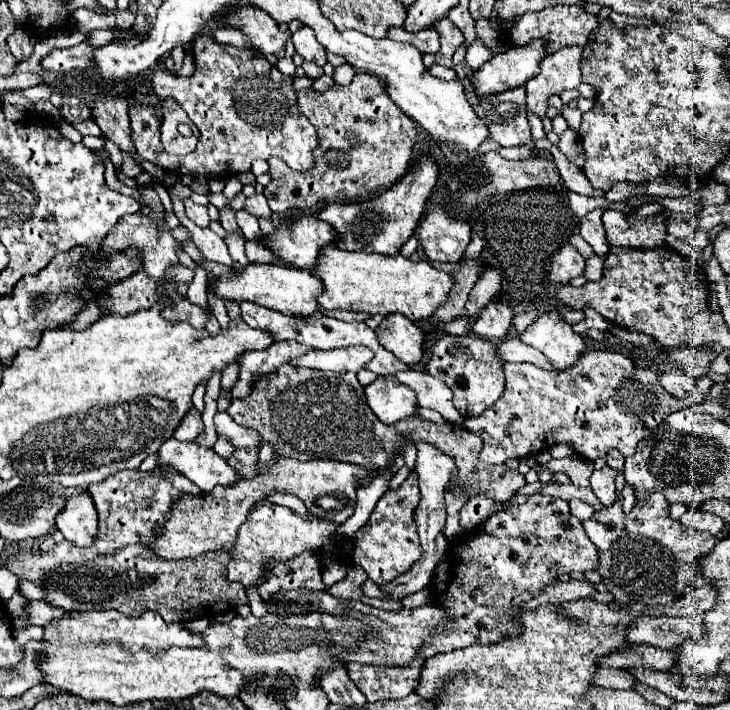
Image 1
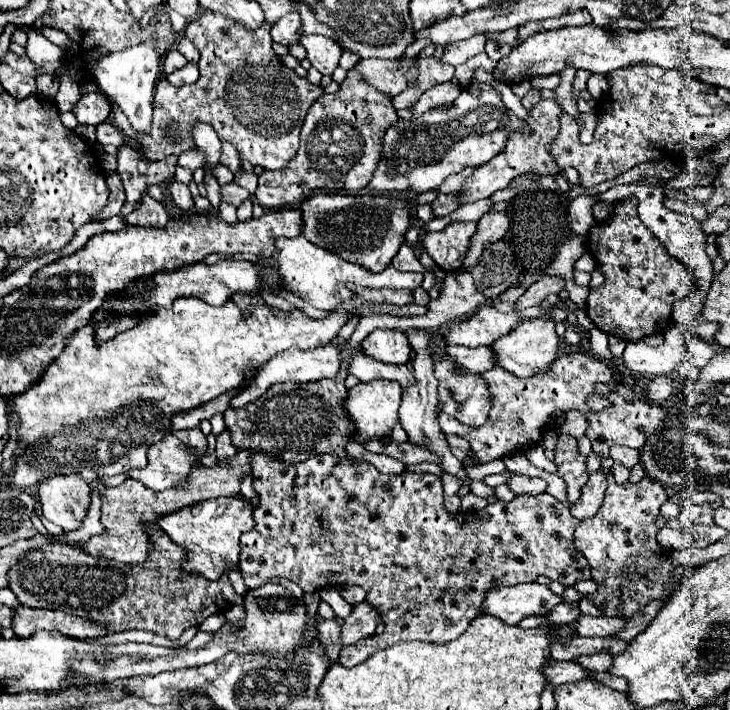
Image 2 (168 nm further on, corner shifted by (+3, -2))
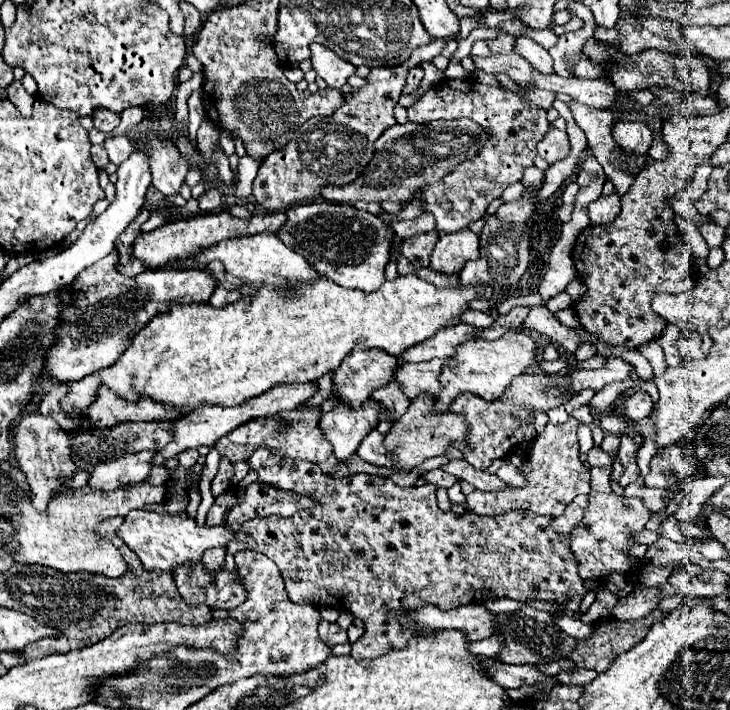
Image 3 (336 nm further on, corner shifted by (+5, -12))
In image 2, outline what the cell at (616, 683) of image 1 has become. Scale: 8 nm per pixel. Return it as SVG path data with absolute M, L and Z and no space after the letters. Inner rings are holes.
M553 658L545 668L541 668L541 672L547 676L547 680L553 686L559 686L565 682L575 682L575 680L587 676L587 670L583 666L579 666L577 662L559 662Z

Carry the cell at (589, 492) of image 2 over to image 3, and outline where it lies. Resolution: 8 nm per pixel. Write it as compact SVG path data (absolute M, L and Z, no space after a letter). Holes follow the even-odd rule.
M577 496L573 498L573 502L567 506L567 510L559 516L559 518L553 518L551 526L557 530L557 532L563 532L563 534L569 534L579 522L581 522L581 516L585 514L585 508L589 506L589 498L587 496Z

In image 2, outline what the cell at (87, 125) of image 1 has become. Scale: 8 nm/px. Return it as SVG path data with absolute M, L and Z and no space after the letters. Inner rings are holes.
M103 122L97 126L97 142L103 144L103 146L115 146L115 148L121 148L123 142L125 142L125 136L121 134L119 128L115 128L113 124L109 122Z

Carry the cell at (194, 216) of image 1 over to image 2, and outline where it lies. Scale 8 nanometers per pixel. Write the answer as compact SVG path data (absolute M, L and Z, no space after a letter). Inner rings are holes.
M171 180L169 184L169 190L171 190L171 196L175 200L175 204L183 210L183 212L193 212L193 198L189 194L189 188L177 180Z

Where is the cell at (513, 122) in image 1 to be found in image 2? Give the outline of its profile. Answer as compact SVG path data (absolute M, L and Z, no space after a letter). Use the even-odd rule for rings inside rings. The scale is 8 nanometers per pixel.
M471 82L471 84L479 86L483 90L483 94L473 96L467 90L461 90L459 98L451 106L425 112L413 120L399 118L393 126L387 128L387 132L383 136L381 160L377 164L377 170L373 172L371 182L367 184L371 190L381 192L381 194L393 192L393 190L415 192L415 194L435 190L447 176L457 174L457 172L465 170L467 166L481 166L481 164L489 162L499 150L503 150L503 142L507 140L507 134L511 134L511 130L523 128L523 120L519 120L509 108L505 108L505 104L501 102L501 94L497 90L493 90L489 84L479 84L479 82Z

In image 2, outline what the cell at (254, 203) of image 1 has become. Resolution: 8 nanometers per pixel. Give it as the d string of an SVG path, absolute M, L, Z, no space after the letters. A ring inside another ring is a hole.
M231 182L231 184L225 184L225 186L221 186L221 198L225 200L225 202L231 202L231 204L235 204L235 206L239 206L243 200L247 200L247 198L253 198L245 188L241 188L241 186L237 186L235 182Z

